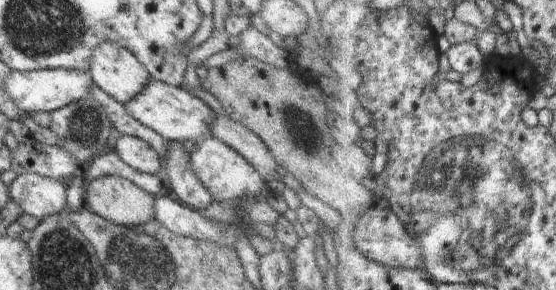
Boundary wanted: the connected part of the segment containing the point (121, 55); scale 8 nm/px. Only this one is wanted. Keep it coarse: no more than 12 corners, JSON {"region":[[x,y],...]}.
{"region":[[106,41],[93,52],[93,83],[121,104],[151,80],[130,50]]}

